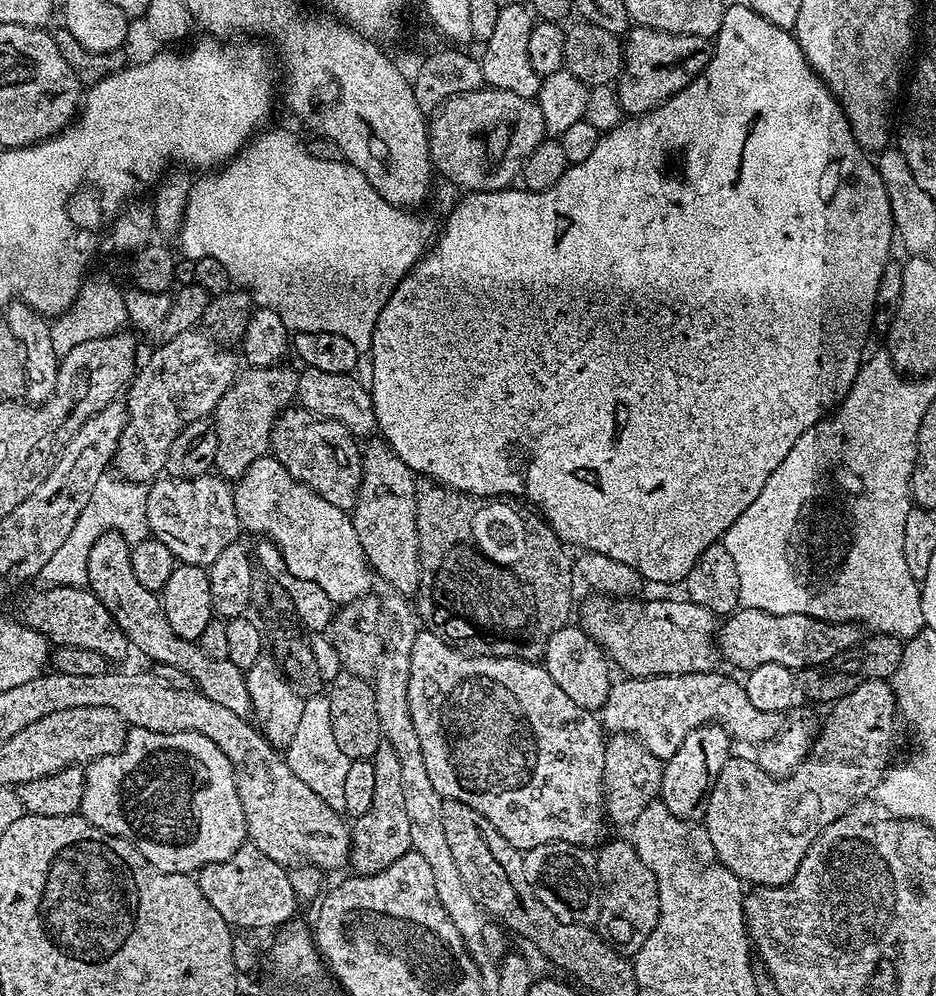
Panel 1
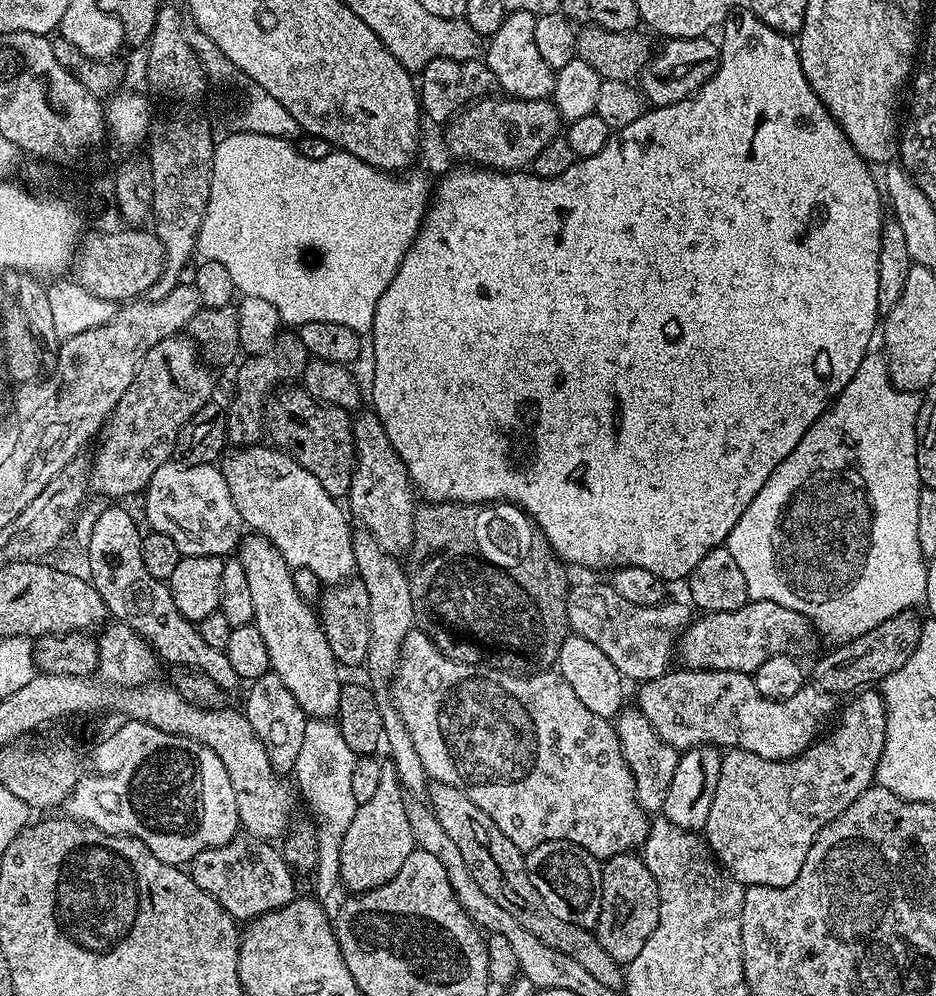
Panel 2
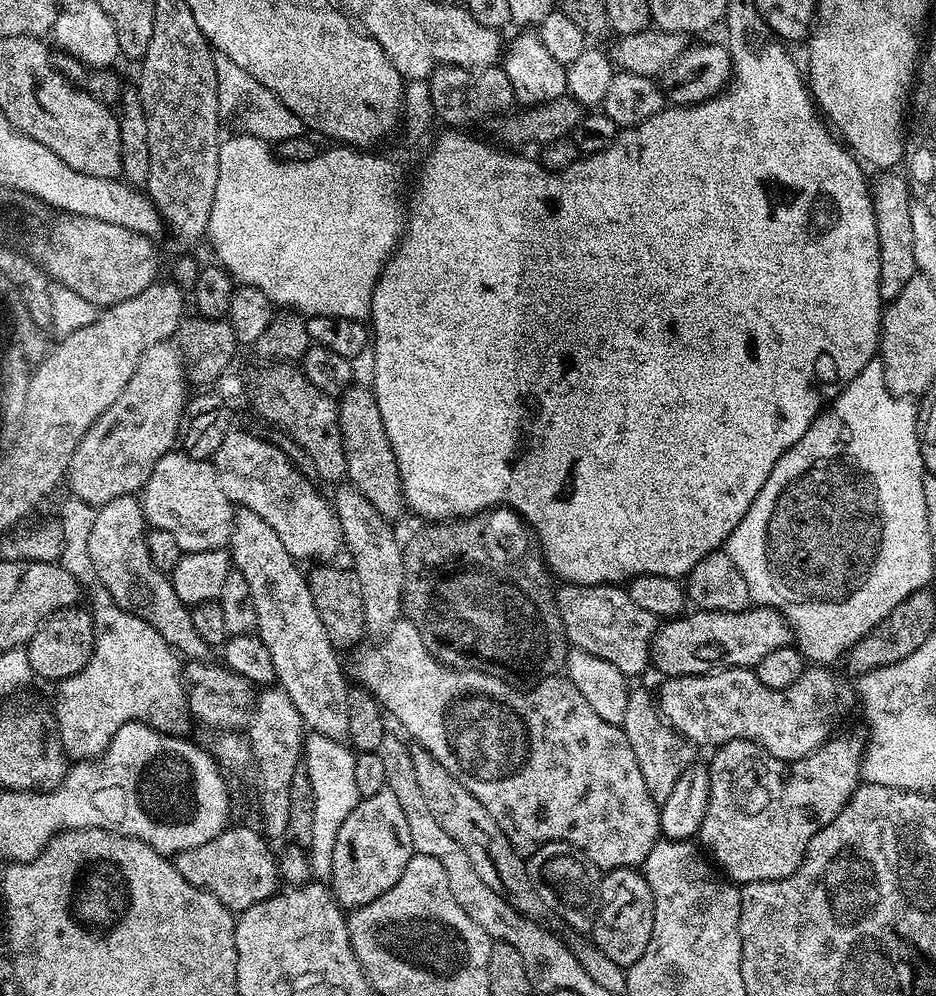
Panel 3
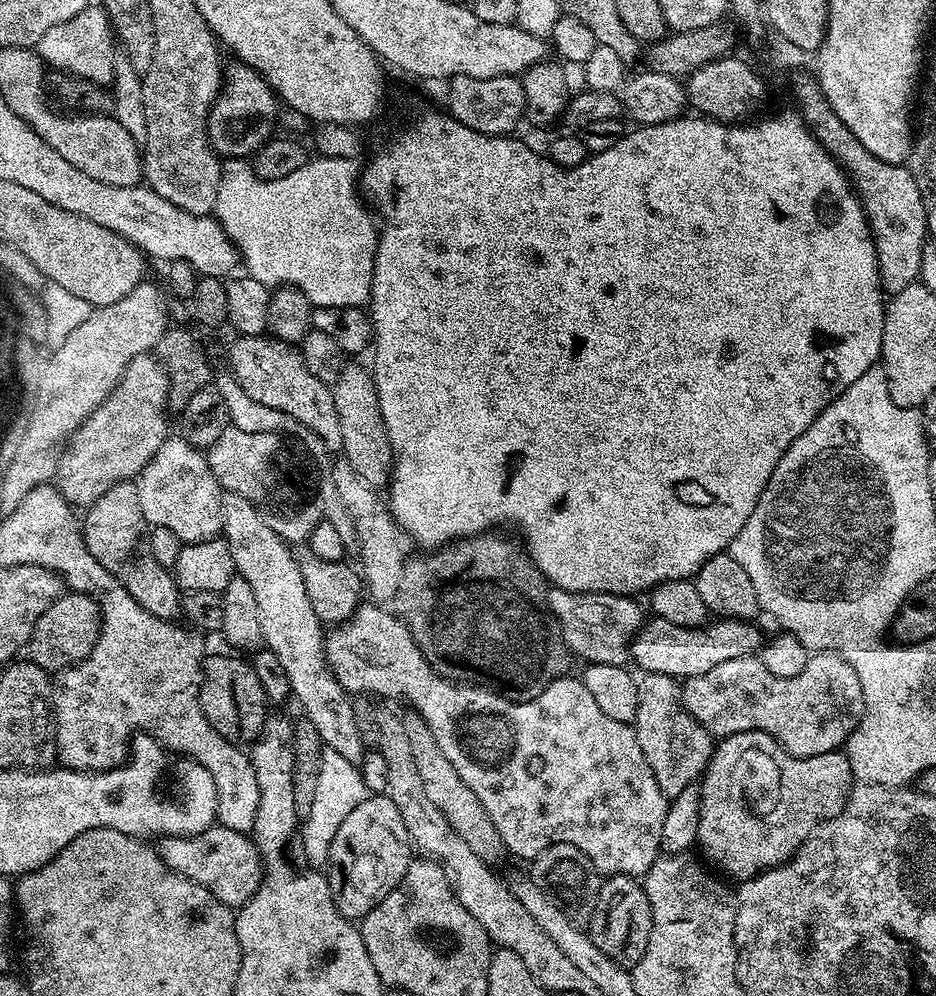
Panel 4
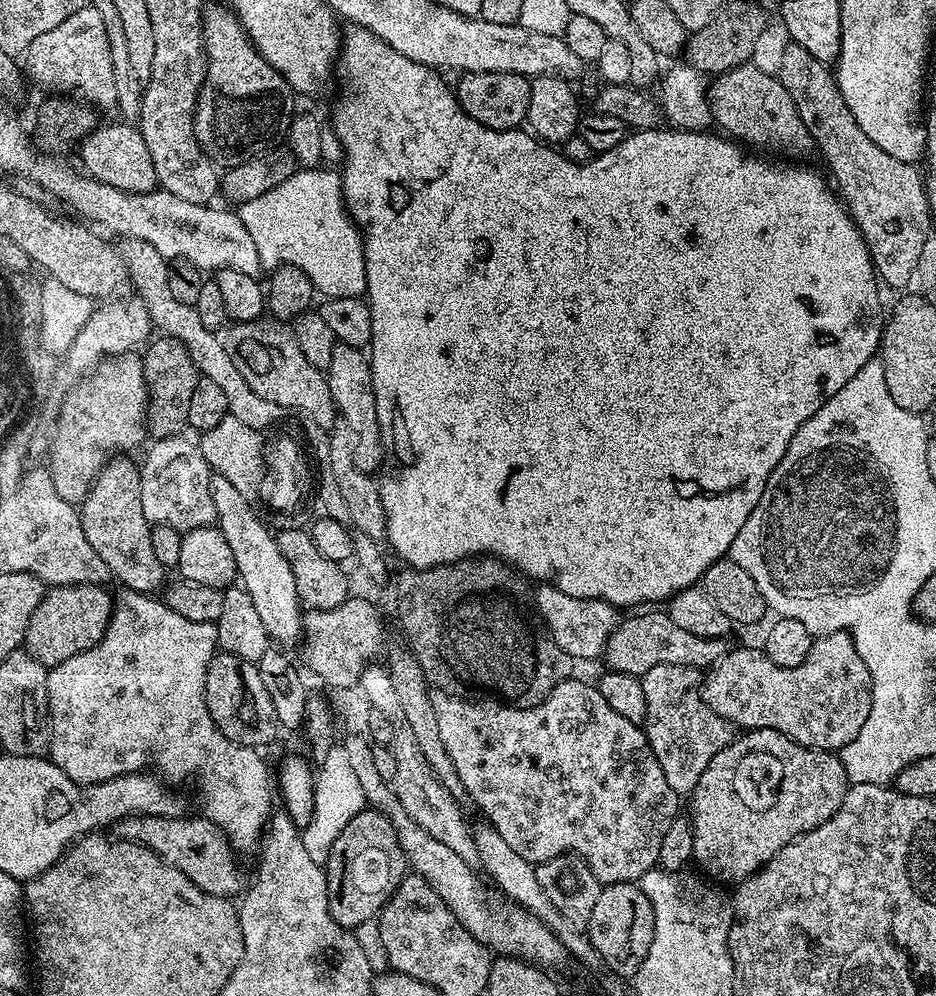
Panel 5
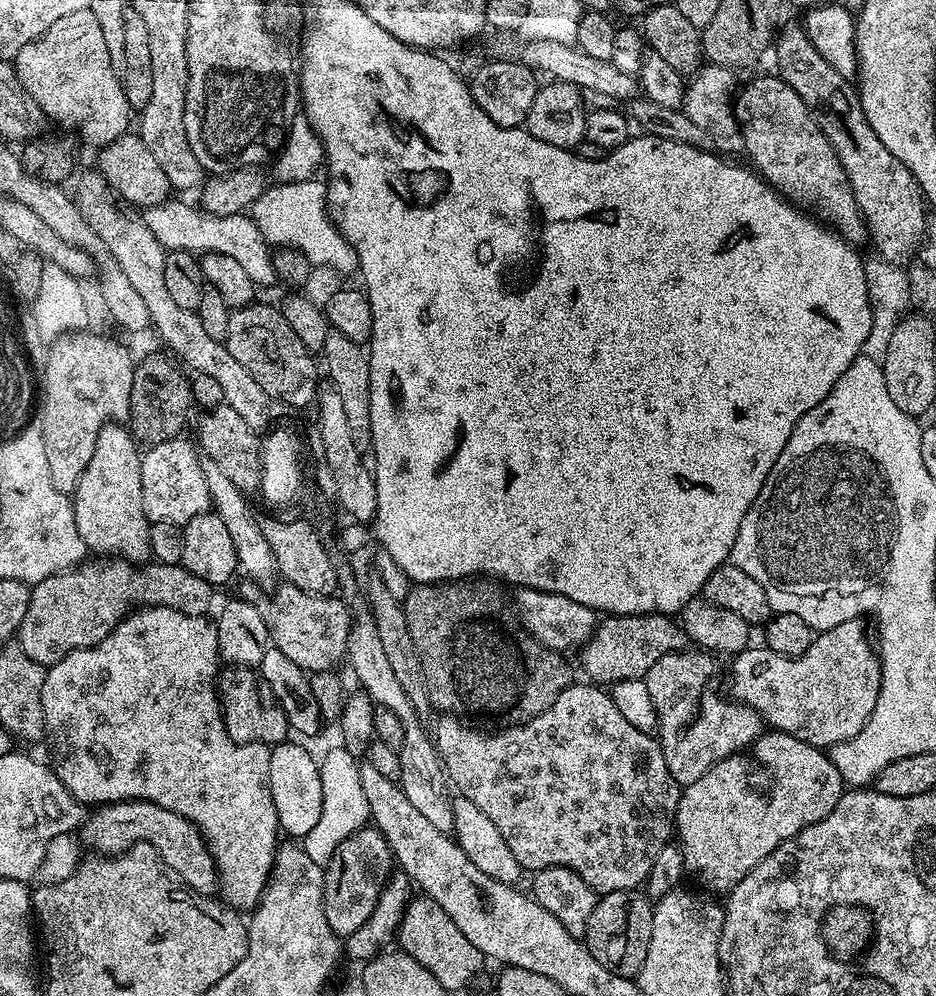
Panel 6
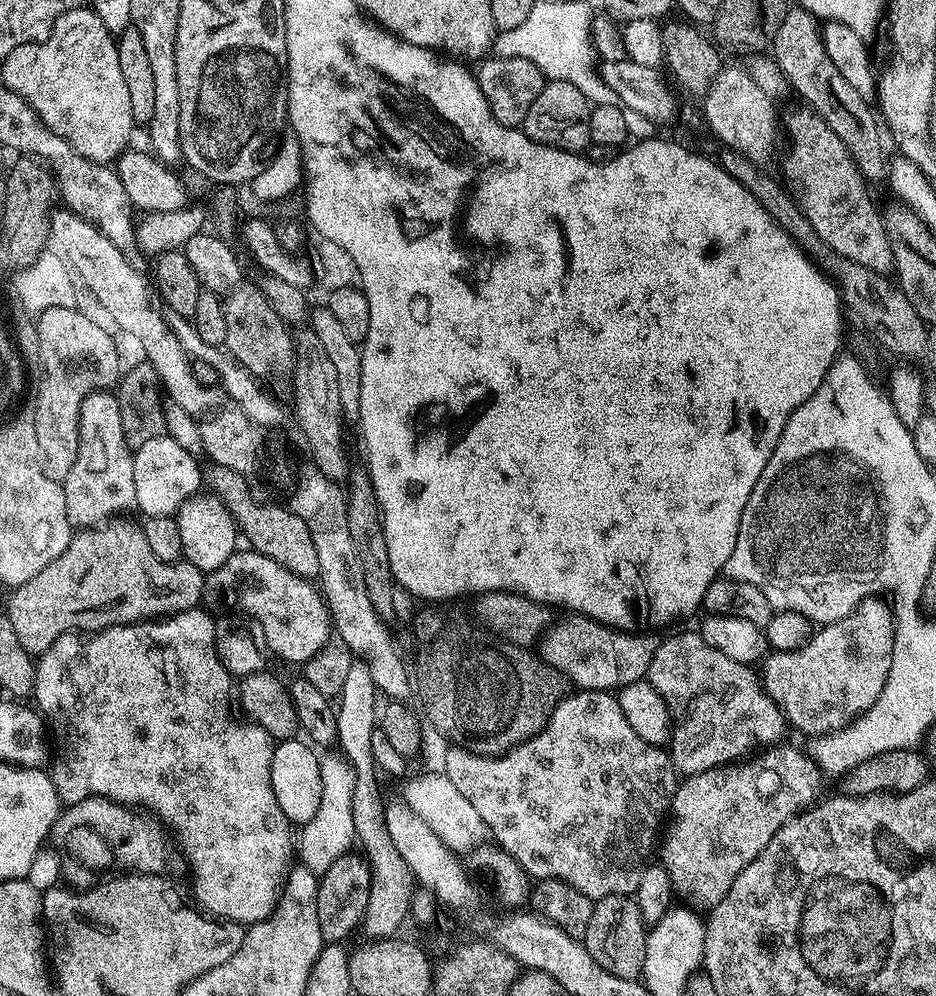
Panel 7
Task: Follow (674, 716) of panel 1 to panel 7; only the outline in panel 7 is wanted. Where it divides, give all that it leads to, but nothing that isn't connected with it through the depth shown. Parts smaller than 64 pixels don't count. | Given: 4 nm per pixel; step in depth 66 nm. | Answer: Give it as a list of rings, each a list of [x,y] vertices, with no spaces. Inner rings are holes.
[[[869,598],[863,600],[858,607],[846,614],[846,618],[836,620],[832,624],[826,624],[817,627],[813,631],[810,642],[806,642],[806,646],[802,646],[798,650],[790,650],[789,652],[774,652],[769,651],[762,660],[762,666],[764,666],[764,676],[762,672],[762,688],[767,693],[769,699],[773,701],[780,708],[783,713],[785,721],[789,725],[792,724],[801,732],[802,735],[808,736],[807,738],[815,738],[818,736],[829,736],[832,732],[842,730],[847,724],[851,724],[866,710],[870,710],[874,706],[874,702],[878,702],[878,694],[882,694],[882,690],[886,686],[888,681],[888,675],[890,674],[890,662],[892,661],[892,638],[893,638],[893,625],[892,625],[892,609],[887,603],[883,604],[883,599]]]

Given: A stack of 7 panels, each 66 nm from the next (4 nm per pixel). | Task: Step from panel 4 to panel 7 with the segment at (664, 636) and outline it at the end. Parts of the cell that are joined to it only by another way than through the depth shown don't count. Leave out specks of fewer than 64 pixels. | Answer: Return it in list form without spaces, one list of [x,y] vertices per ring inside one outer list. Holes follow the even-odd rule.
[[[573,615],[570,621],[555,628],[539,641],[539,655],[560,671],[560,675],[576,683],[577,689],[585,692],[612,692],[630,686],[630,682],[645,679],[650,670],[650,662],[654,662],[654,654],[658,650],[661,637],[648,630],[625,630],[612,628],[609,624],[600,624],[597,620],[589,620],[587,616]]]

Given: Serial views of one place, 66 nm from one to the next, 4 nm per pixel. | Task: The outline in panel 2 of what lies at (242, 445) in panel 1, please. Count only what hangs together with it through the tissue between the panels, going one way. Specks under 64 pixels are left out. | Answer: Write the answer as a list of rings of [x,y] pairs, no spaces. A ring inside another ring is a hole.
[[[290,330],[280,333],[269,345],[268,350],[243,359],[245,361],[236,374],[236,393],[232,396],[232,405],[226,409],[228,438],[233,445],[247,446],[261,439],[260,436],[265,431],[264,405],[270,393],[279,386],[299,381],[309,359],[299,333]]]

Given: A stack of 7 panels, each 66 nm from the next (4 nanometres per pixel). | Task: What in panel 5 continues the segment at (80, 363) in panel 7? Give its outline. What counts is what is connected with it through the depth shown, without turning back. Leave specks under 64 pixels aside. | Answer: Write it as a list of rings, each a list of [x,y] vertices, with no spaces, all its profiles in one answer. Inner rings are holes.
[[[133,350],[105,359],[96,365],[87,379],[76,384],[67,395],[67,407],[64,407],[63,419],[59,421],[59,431],[52,437],[46,455],[46,471],[50,474],[54,490],[59,496],[66,498],[66,502],[79,505],[88,496],[88,491],[96,483],[96,475],[103,470],[110,457],[113,454],[132,454],[143,442],[144,436],[149,435],[148,387],[141,353]]]

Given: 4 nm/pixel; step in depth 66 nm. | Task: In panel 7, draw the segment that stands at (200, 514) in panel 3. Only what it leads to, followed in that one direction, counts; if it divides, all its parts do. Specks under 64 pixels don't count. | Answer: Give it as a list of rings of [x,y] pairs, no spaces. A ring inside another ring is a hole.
[[[167,434],[150,438],[150,442],[142,442],[142,446],[133,451],[132,461],[136,508],[142,510],[144,516],[176,516],[180,507],[201,491],[201,461],[191,457]]]

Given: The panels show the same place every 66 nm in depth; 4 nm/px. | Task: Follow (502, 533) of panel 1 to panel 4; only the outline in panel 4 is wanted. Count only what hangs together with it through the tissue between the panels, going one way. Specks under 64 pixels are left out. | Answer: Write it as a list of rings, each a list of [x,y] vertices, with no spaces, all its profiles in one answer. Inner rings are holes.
[[[500,534],[470,536],[445,544],[442,548],[428,550],[420,554],[424,556],[409,555],[404,561],[402,579],[398,581],[398,590],[394,597],[394,611],[410,630],[418,650],[422,650],[422,654],[426,658],[426,662],[439,676],[445,676],[446,679],[457,682],[471,682],[477,686],[487,686],[500,692],[507,700],[533,700],[538,698],[538,694],[542,694],[542,690],[546,690],[546,686],[550,686],[550,682],[554,682],[559,676],[569,675],[570,653],[554,614],[548,611],[550,587],[548,581],[544,579],[544,575],[538,570],[536,563],[528,557],[527,551],[519,543],[511,544],[510,541],[503,540],[502,537],[496,535]]]

